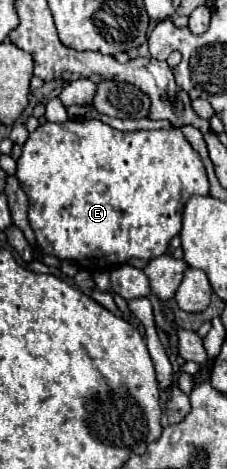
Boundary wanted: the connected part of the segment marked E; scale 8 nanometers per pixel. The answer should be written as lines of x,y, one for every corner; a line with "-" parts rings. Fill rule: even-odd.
66,120
62,124
52,124
46,122
44,126
38,126
36,132
30,134
28,142
22,148
22,156
18,160
18,170
16,178
22,184
22,190
28,190
28,220
36,232
36,242
42,248
42,252
52,254
62,260
74,260
80,268
84,270
108,270
108,266
118,266
124,264
128,258
140,258
140,260
152,260
156,256
162,256
168,250
170,240
180,232
182,228
182,212
184,204
188,202
190,196
194,194
208,194
210,192
210,182
204,170
204,164
198,156
198,152
190,146
182,130
176,128
162,128
162,130
136,130
136,132
120,132
110,126
106,126
100,120

